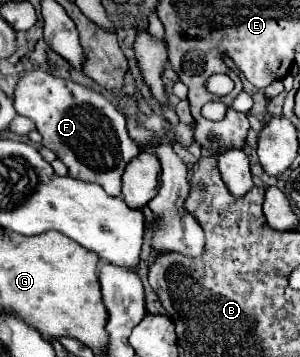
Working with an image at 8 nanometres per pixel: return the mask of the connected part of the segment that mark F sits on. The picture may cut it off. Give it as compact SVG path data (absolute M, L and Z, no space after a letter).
M44 71L22 73L16 95L16 111L36 123L36 129L42 135L42 145L56 153L56 157L68 167L70 177L98 183L108 195L120 195L124 167L140 153L140 149L136 149L136 141L128 137L124 115L108 97Z

